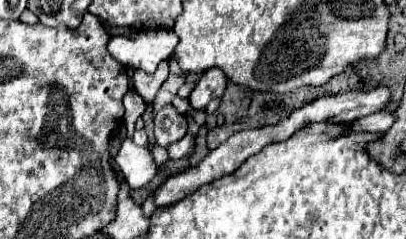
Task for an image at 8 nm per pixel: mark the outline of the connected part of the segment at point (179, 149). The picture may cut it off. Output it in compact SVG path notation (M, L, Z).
M187 134L187 136L185 136L185 138L181 138L179 142L171 144L171 146L167 148L169 158L183 158L183 156L189 152L189 148L191 148L191 140L193 140L193 136L191 136L191 134Z

